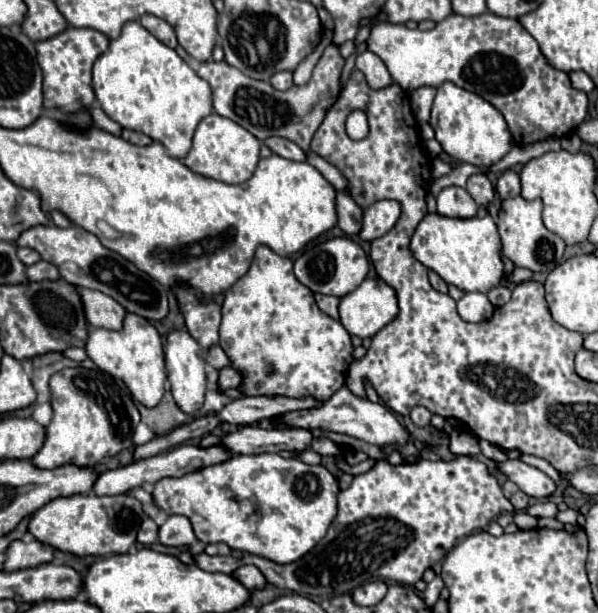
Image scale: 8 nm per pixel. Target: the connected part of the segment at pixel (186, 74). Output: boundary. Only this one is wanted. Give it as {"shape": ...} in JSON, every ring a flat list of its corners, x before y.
{"shape":[[137,20,125,22,121,36,113,40,105,54,101,54,93,66,93,90,97,96,97,102,105,110,109,118,119,122,123,128,137,130,153,138,155,142,163,144,167,154,173,158,183,160,187,152,191,150,193,132,201,118,209,116,213,112,211,102,211,86,197,76,197,72,171,48,167,48,163,42,159,42,151,32,147,32]]}

